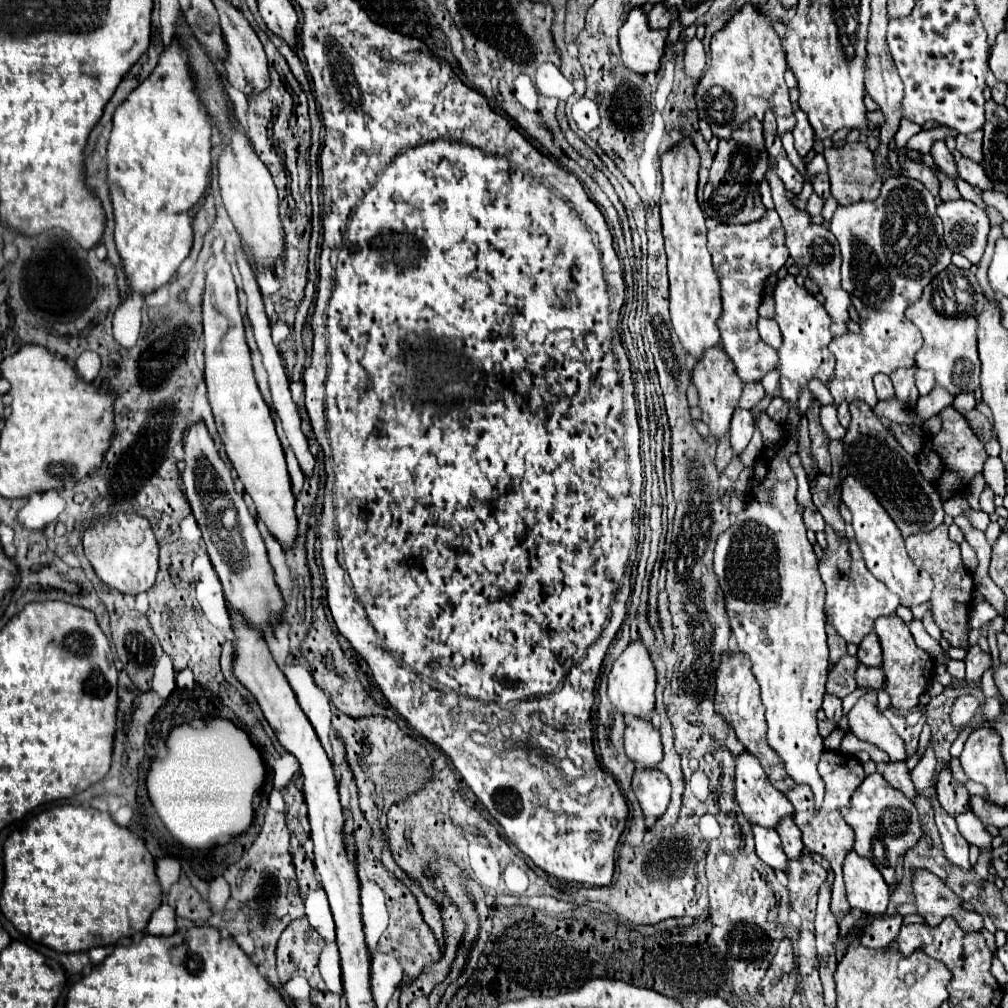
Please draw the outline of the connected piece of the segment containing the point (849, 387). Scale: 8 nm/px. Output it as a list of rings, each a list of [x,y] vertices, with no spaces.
[[[889,176],[885,178],[881,194],[875,200],[839,206],[831,218],[829,230],[835,234],[843,256],[841,284],[851,296],[851,302],[861,318],[861,334],[845,334],[829,344],[829,350],[835,356],[835,376],[829,384],[829,390],[837,406],[843,400],[865,400],[871,408],[875,408],[878,399],[873,376],[877,372],[891,374],[897,368],[915,366],[915,354],[923,346],[923,340],[921,332],[917,332],[917,328],[905,316],[905,308],[909,302],[917,300],[925,284],[929,284],[929,280],[933,280],[933,276],[937,276],[937,272],[947,268],[951,262],[951,250],[943,240],[943,226],[941,218],[935,214],[935,206],[933,194],[919,180],[907,176]]]

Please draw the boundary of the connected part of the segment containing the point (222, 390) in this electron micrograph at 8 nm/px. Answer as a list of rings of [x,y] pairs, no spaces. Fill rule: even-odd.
[[[223,252],[219,256],[213,256],[213,264],[207,272],[207,288],[203,294],[203,334],[205,382],[217,432],[227,448],[227,456],[237,470],[239,480],[255,502],[259,518],[283,544],[283,548],[289,548],[297,536],[297,516],[293,510],[295,496],[291,492],[283,448],[277,438],[269,406],[265,404],[253,376],[243,318],[237,302],[237,286]]]

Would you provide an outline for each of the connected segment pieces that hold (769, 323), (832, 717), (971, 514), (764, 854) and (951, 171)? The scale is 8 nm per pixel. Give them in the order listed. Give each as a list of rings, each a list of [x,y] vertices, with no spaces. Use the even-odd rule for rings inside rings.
[[[759,318],[757,320],[757,332],[759,332],[761,340],[765,340],[773,348],[777,348],[781,344],[781,332],[779,332],[775,320],[771,320],[771,318]]]
[[[825,694],[825,700],[823,700],[823,710],[825,710],[825,716],[829,722],[833,722],[835,726],[839,726],[841,718],[843,718],[843,708],[841,708],[841,700],[835,698],[835,696],[829,696]]]
[[[969,508],[969,510],[963,512],[963,516],[967,516],[967,518],[971,520],[971,524],[977,526],[979,530],[985,530],[987,524],[989,524],[989,516],[987,516],[985,512],[981,512],[981,510],[973,510],[973,508]]]
[[[751,824],[751,830],[753,830],[753,836],[755,836],[755,844],[757,844],[757,856],[765,864],[769,864],[771,868],[785,870],[787,856],[781,848],[779,834],[773,828],[763,828],[759,824]]]
[[[937,140],[931,148],[931,156],[935,158],[935,164],[939,166],[939,170],[949,176],[951,180],[957,180],[957,168],[955,168],[955,158],[949,152],[949,148],[945,146],[943,140]]]

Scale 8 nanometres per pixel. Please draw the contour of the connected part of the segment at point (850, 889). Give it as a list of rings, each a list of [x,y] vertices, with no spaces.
[[[853,850],[843,862],[843,880],[851,908],[865,914],[883,914],[889,904],[889,886],[873,862],[857,856]]]

